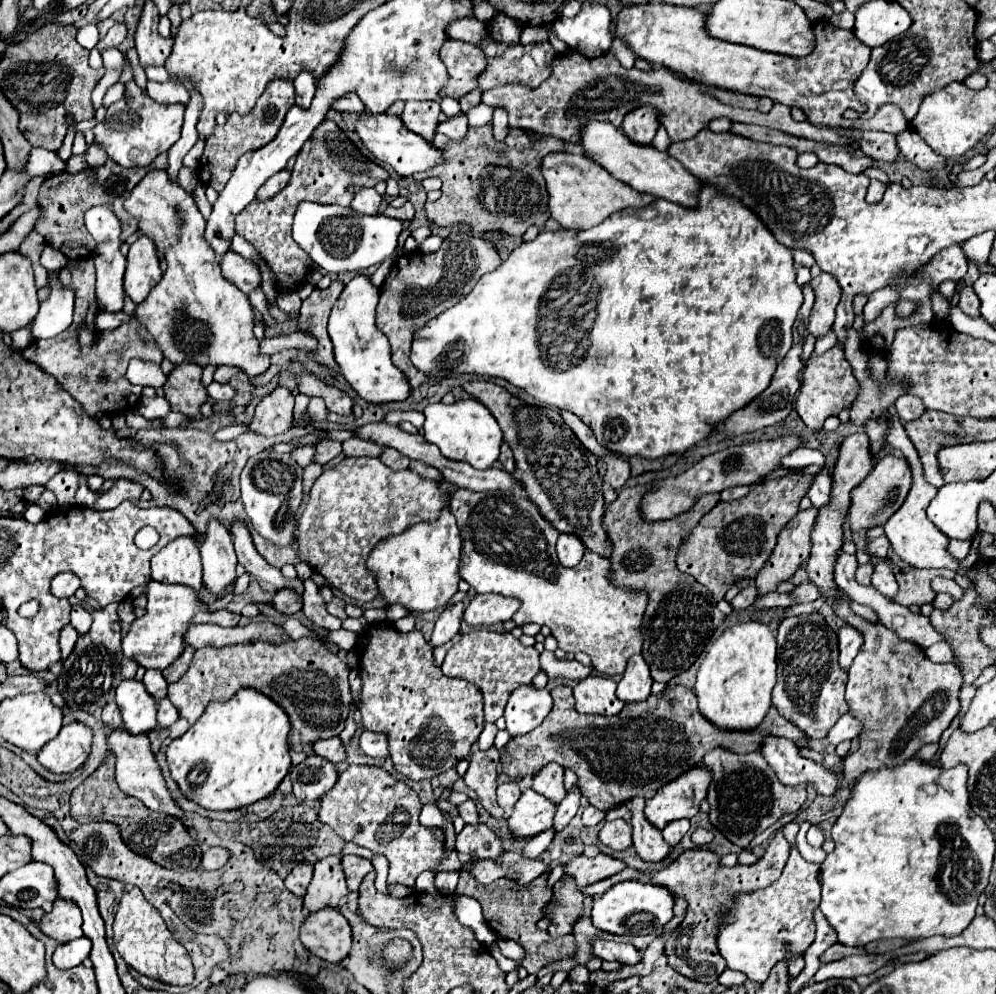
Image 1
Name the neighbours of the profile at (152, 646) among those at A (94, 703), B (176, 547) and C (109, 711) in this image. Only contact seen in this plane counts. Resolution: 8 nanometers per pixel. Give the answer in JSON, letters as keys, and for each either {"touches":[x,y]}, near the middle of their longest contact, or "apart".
{"A":{"touches":[126,655]},"B":{"touches":[174,583]},"C":"apart"}

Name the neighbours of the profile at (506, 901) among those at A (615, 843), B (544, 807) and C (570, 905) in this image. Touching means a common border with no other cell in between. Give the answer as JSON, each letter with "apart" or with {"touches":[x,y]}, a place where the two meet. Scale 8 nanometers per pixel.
{"A":"apart","B":"apart","C":{"touches":[546,903]}}

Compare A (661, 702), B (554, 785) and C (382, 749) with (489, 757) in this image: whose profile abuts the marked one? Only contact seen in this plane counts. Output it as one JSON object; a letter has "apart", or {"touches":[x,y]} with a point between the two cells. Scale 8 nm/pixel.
{"A":{"touches":[499,760]},"B":"apart","C":"apart"}

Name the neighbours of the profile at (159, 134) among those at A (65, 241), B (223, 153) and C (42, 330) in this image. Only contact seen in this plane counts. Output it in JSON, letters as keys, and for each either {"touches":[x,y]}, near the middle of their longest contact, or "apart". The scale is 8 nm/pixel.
{"A":{"touches":[125,166]},"B":"apart","C":"apart"}

